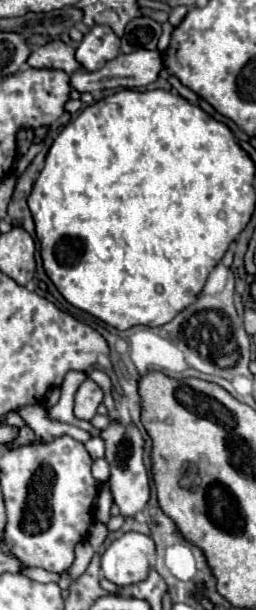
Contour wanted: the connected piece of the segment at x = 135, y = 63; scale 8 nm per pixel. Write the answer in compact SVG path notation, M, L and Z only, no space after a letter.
M137 49L127 55L119 53L97 71L75 71L71 75L71 85L79 93L93 93L117 87L145 87L159 77L163 69L161 59L163 57L157 49Z

